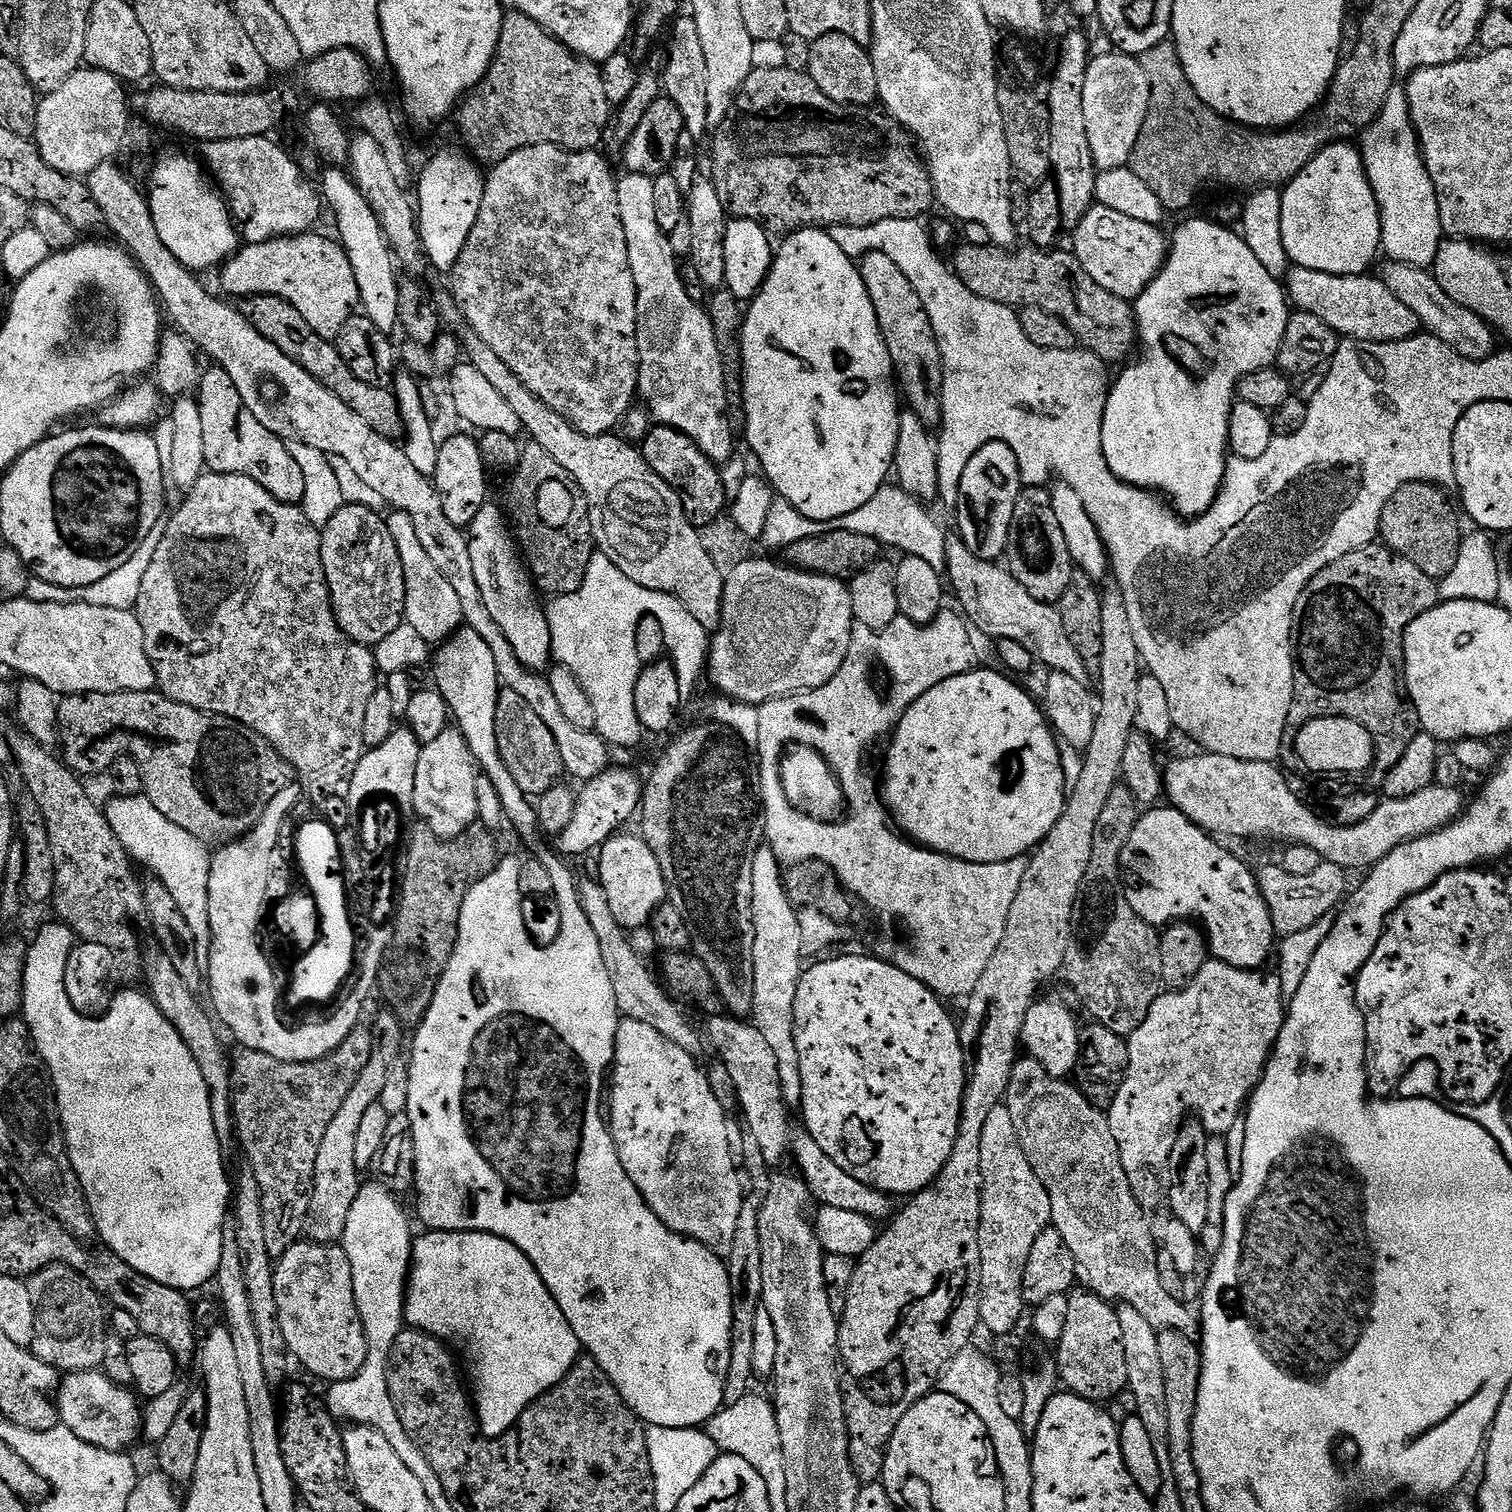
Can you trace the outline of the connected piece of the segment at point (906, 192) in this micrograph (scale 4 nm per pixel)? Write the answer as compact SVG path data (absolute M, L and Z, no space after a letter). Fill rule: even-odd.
M783 66L780 68L762 69L753 67L743 86L736 95L736 100L730 106L729 113L720 125L711 133L712 140L712 173L710 179L718 198L722 202L725 213L738 220L753 220L758 222L769 233L787 234L797 232L800 228L822 228L830 230L834 226L850 226L851 228L865 228L880 221L888 220L917 220L934 206L934 193L929 178L927 165L924 164L919 151L910 143L909 135L901 124L891 116L876 108L856 107L831 101L818 90L807 71Z

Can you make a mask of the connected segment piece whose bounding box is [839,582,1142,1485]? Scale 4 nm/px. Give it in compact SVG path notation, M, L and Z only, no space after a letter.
M1114 582L1105 583L1103 587L1099 589L1102 602L1102 654L1098 661L1100 696L1098 692L1094 735L1090 737L1090 746L1082 749L1084 761L1080 764L1080 773L1067 789L1064 809L1058 822L1054 822L1054 830L1050 830L1040 847L1031 853L1026 875L1022 877L1022 886L1018 886L1018 894L1014 894L1014 903L1010 906L1010 918L1006 918L1006 930L1002 930L1002 942L998 942L998 950L994 950L994 958L990 958L978 986L974 986L974 990L967 996L965 1004L968 1005L964 1008L964 1017L959 1017L958 1020L960 1045L964 1055L964 1093L954 1150L950 1150L950 1158L946 1158L946 1166L942 1166L936 1175L936 1181L911 1197L905 1203L908 1205L901 1210L900 1217L898 1212L895 1219L887 1225L889 1228L877 1235L870 1250L866 1250L866 1254L856 1260L854 1282L850 1282L846 1310L839 1317L839 1361L842 1365L848 1457L861 1485L875 1484L883 1477L890 1438L894 1438L898 1422L902 1422L910 1406L914 1406L937 1387L945 1366L963 1348L973 1343L972 1335L976 1328L981 1327L982 1258L978 1246L978 1230L982 1218L982 1126L986 1126L986 1117L993 1112L994 1106L1002 1103L1010 1086L1012 1067L1018 1059L1016 1048L1018 1052L1021 1047L1020 1031L1022 1022L1026 1022L1026 1010L1030 1010L1030 1006L1041 995L1040 987L1047 980L1058 976L1063 969L1068 935L1072 929L1074 898L1078 898L1078 886L1082 886L1082 878L1086 878L1086 866L1090 866L1094 825L1102 814L1106 798L1121 783L1122 757L1126 754L1126 742L1136 726L1138 682L1142 675L1138 642L1134 642L1134 630L1130 630L1130 614L1126 614L1126 600L1122 590Z

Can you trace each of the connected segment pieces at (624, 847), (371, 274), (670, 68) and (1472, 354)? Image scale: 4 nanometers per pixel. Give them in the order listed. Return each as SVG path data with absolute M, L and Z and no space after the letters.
M615 834L609 837L599 847L600 875L598 875L598 881L602 890L606 892L606 899L610 904L610 911L614 914L614 918L617 919L623 929L633 930L645 927L653 919L657 908L668 899L668 887L662 878L662 866L658 866L658 858L654 858L650 846L646 846L646 842L639 835L622 835Z
M353 195L352 205L348 208L348 224L356 228L356 252L354 263L356 265L356 281L360 298L360 308L363 315L370 318L380 330L393 333L398 326L398 286L399 280L394 254L388 245L377 216L364 195Z
M680 14L672 21L670 25L670 33L672 37L668 40L668 52L666 51L666 59L663 61L662 69L662 92L667 99L674 102L674 106L678 106L678 110L682 114L682 122L684 123L685 133L690 137L704 136L707 137L710 127L707 122L707 106L706 106L706 53L702 50L702 38L698 38L698 26L691 15Z
M1388 260L1385 265L1385 268L1378 272L1379 279L1384 281L1390 294L1394 294L1394 298L1398 298L1409 310L1414 310L1414 314L1418 314L1420 327L1427 335L1436 336L1462 358L1484 360L1497 351L1497 337L1493 329L1474 310L1458 306L1454 298L1447 296L1429 269L1406 266L1406 262L1393 260Z

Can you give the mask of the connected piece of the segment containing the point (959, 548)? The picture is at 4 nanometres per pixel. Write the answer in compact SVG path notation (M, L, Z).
M952 534L945 539L942 560L948 563L946 580L951 595L952 592L956 595L961 610L968 615L967 623L977 633L980 631L984 636L993 636L992 640L996 642L1004 639L1018 642L1019 646L1024 646L1030 652L1037 665L1052 672L1067 674L1069 678L1074 678L1074 682L1089 683L1089 665L1078 658L1078 650L1074 650L1070 638L1066 638L1059 607L1030 598L1026 586L1011 576L1007 567L978 558L961 542L959 535Z

